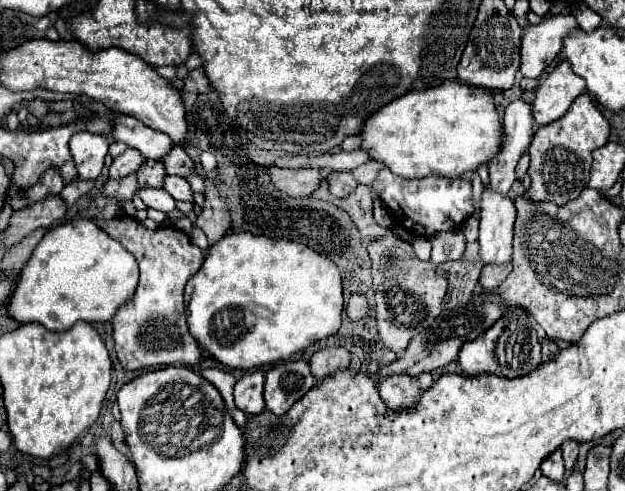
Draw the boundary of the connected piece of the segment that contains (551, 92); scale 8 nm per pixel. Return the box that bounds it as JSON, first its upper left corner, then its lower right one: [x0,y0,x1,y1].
[536,61,584,125]

